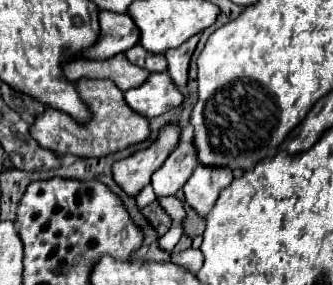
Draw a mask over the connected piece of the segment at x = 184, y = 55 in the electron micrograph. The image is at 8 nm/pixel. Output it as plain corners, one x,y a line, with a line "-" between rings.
199,35
191,37
189,41
185,41
181,47
175,47
175,49
169,49
165,51
165,57
169,61
169,67
167,67
167,73
171,75
173,83
183,91
185,85
187,85
187,71
189,71
189,61
191,61
191,55
195,51
199,43

